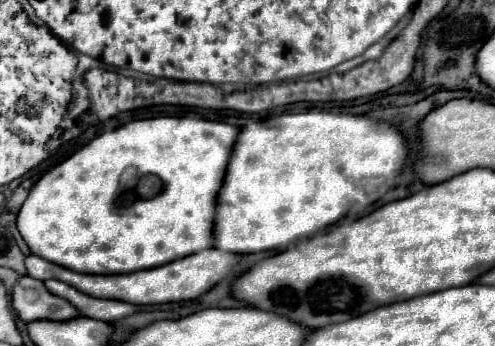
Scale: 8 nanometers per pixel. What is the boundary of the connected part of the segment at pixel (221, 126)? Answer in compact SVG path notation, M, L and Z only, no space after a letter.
M188 113L181 117L163 116L151 118L151 120L135 120L129 122L113 132L105 132L103 136L95 138L89 142L85 148L75 152L71 158L61 162L59 166L51 168L29 192L25 204L19 210L17 216L17 228L27 242L29 250L37 254L39 258L59 264L63 268L81 272L81 274L131 274L137 270L149 270L149 268L159 268L163 264L169 264L173 260L181 260L185 256L203 252L213 248L213 214L215 214L215 204L217 204L217 194L223 186L225 180L225 170L227 162L231 158L233 146L239 136L239 126L231 126L225 122L215 122L215 120L203 120L196 113Z

